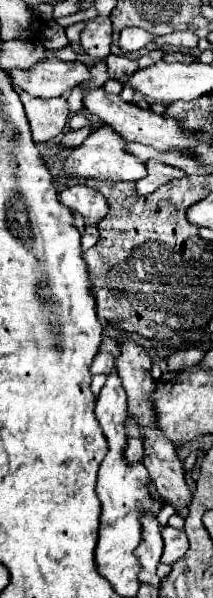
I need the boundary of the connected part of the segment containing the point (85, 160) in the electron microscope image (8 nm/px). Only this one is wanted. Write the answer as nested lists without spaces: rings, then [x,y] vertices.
[[[103,125],[97,131],[93,131],[79,149],[71,151],[71,155],[65,159],[63,173],[77,179],[91,177],[99,181],[139,181],[147,175],[147,167],[129,153],[123,137],[111,125]]]

